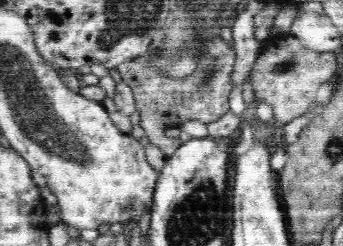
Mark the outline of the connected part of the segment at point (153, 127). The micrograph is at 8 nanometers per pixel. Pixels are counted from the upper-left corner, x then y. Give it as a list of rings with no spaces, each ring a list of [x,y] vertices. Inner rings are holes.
[[[219,40],[219,43],[211,43],[207,51],[203,51],[200,59],[196,62],[195,70],[180,79],[165,75],[165,73],[159,73],[149,61],[155,56],[157,56],[157,50],[150,48],[145,55],[128,60],[126,63],[118,64],[116,69],[117,72],[120,72],[124,83],[132,88],[134,99],[136,100],[136,110],[140,116],[140,125],[145,131],[145,135],[147,135],[151,144],[159,146],[167,156],[171,156],[179,146],[179,140],[169,140],[169,138],[165,140],[165,130],[168,128],[181,128],[182,124],[187,120],[199,120],[209,124],[229,111],[229,93],[233,88],[232,76],[233,65],[236,61],[236,49],[223,40]]]

